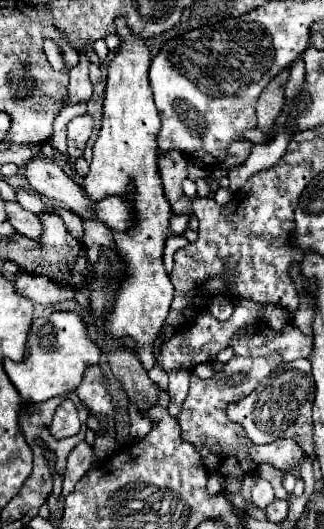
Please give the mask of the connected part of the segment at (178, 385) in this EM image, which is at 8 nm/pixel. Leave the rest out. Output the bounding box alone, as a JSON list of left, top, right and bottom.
[169,368,191,416]

